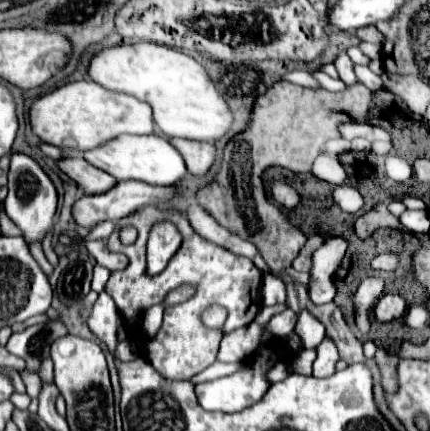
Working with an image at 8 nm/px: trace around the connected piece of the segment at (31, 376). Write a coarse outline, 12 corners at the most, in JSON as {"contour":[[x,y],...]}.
{"contour":[[23,370],[26,392],[31,398],[39,396],[42,381],[38,373]]}

